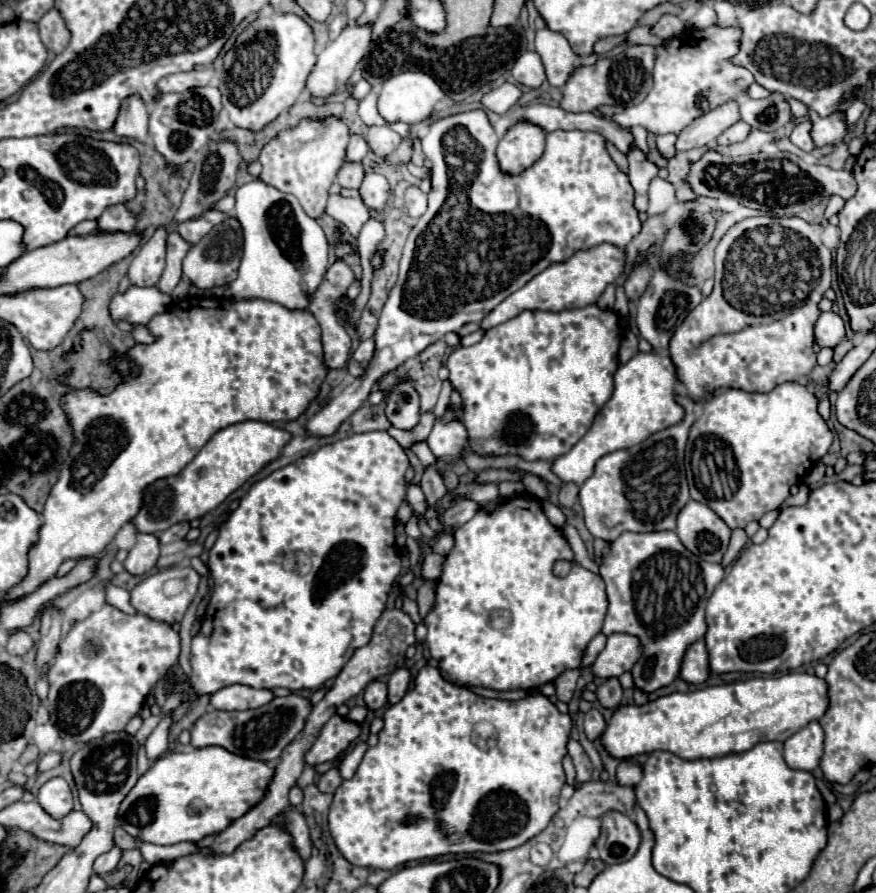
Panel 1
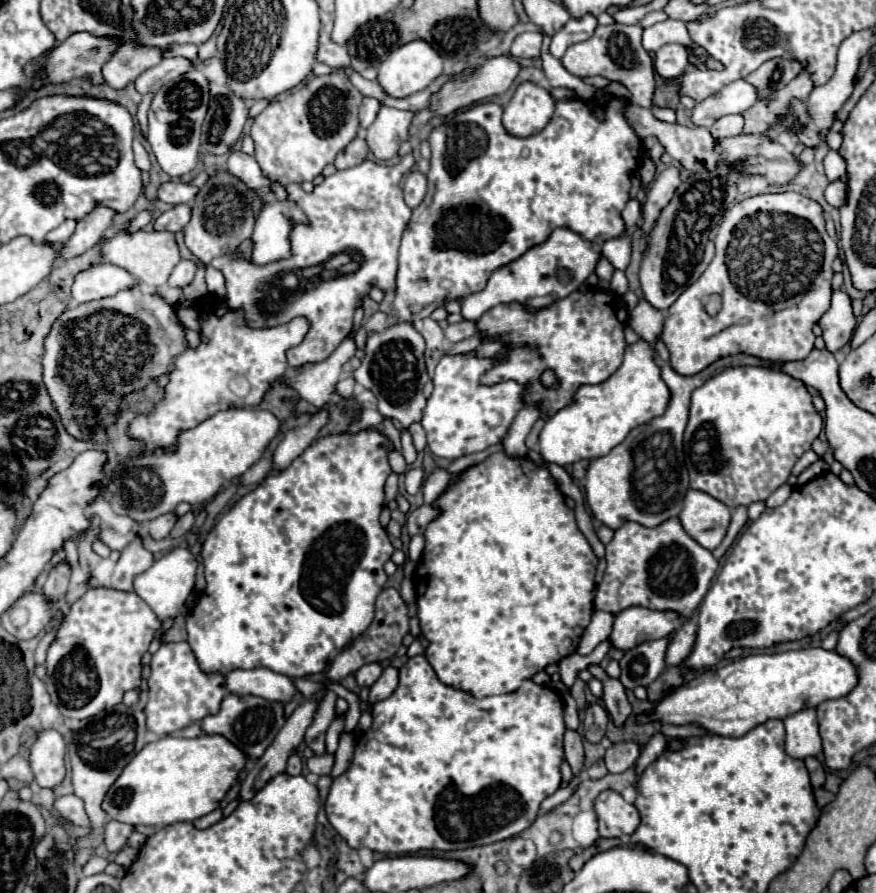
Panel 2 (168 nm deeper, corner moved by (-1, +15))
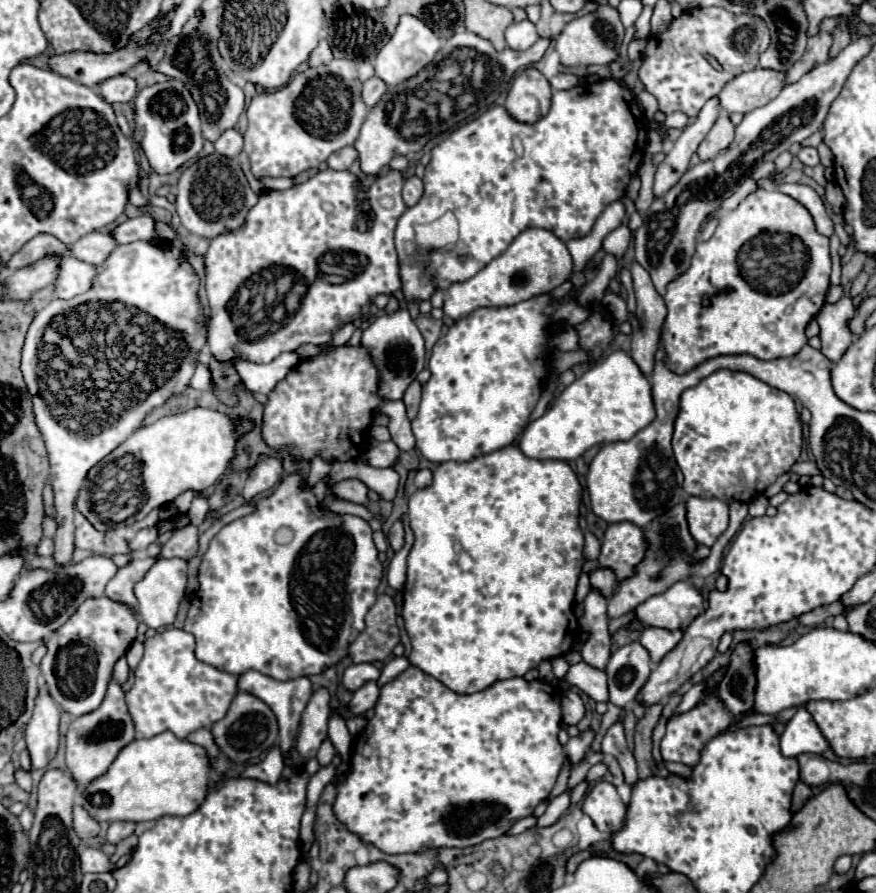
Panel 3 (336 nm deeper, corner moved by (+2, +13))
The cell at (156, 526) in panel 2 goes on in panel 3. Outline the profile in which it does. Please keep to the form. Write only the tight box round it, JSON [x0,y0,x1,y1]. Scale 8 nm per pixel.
[129,527,157,553]

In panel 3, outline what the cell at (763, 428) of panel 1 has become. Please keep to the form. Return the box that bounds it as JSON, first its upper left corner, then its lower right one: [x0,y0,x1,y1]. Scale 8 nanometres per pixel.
[671,369,803,503]

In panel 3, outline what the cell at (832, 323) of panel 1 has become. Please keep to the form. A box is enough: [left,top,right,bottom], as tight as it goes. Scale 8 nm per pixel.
[815,295,855,363]

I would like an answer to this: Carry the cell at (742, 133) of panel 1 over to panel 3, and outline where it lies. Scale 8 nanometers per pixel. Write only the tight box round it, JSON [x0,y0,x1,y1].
[697,115,735,161]

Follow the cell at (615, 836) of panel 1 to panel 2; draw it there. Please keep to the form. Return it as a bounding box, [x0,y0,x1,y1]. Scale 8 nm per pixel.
[594,791,640,837]

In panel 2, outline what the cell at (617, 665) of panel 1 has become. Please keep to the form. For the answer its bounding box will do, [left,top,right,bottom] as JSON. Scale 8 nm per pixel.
[608,607,680,651]

